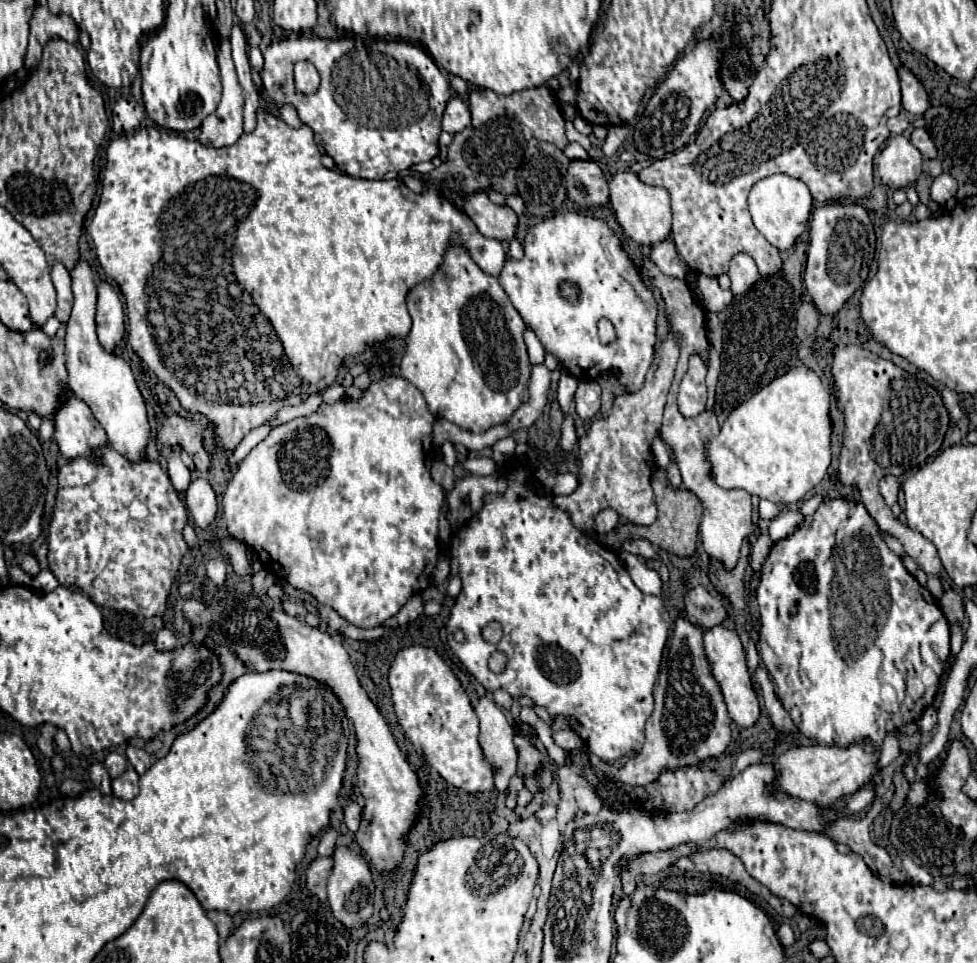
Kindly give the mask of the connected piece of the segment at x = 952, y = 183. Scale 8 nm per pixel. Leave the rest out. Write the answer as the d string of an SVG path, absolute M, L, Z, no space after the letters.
M941 173L939 177L933 179L931 185L931 199L939 205L945 205L951 197L955 197L957 193L957 181L955 177L951 177L949 173Z

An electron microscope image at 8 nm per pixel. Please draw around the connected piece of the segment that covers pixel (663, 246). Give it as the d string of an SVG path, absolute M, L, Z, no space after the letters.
M669 237L655 243L655 245L651 245L649 257L665 275L673 275L673 277L679 277L679 279L685 277L683 261L681 261L681 257L677 253L677 247L673 245L673 241Z

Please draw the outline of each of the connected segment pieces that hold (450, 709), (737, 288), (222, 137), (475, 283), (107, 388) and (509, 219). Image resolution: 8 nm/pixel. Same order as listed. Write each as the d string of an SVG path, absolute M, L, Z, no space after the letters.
M407 647L399 651L389 667L389 685L393 695L393 707L397 713L397 721L405 731L405 737L413 743L415 751L429 763L437 773L457 789L467 793L483 793L495 789L495 767L485 759L483 749L479 745L479 717L461 687L459 679L453 677L451 669L445 661L427 647Z
M737 253L731 259L731 267L729 267L729 277L731 277L731 293L733 295L741 295L745 293L761 275L759 269L753 261L751 255L747 253Z
M221 41L219 45L219 67L223 79L223 97L213 115L209 115L201 123L199 143L205 147L227 147L233 145L243 135L243 105L245 95L237 75L233 71L231 47L229 41Z
M451 245L445 251L437 273L407 293L407 309L413 327L407 335L407 347L401 359L401 377L423 393L435 417L443 417L471 433L485 433L493 425L505 423L529 399L531 363L523 343L525 323L499 281L483 273L465 247Z
M79 261L71 271L73 279L73 311L67 321L67 337L65 337L65 357L69 371L69 387L71 391L85 401L95 419L107 433L107 443L119 451L129 461L139 461L145 457L147 443L151 439L151 427L147 419L145 401L137 389L135 377L127 361L121 357L107 353L95 335L95 313L97 313L97 287L93 283L93 275L87 263Z
M479 191L465 199L465 215L477 225L479 233L491 239L513 239L517 229L517 215L509 207L499 207Z

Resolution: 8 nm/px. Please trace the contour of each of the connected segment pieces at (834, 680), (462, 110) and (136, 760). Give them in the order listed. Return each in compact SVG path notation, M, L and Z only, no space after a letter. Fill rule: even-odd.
M843 499L823 501L813 515L805 517L805 521L799 525L799 529L793 535L777 541L771 547L771 553L761 569L761 583L756 590L756 598L759 613L761 613L759 655L769 671L771 681L775 683L775 693L777 693L783 709L789 713L791 721L797 725L797 729L807 739L817 741L819 745L825 745L825 747L849 747L849 745L869 739L875 747L881 749L887 735L899 731L903 725L919 721L923 711L933 703L935 693L939 689L939 679L949 667L950 626L947 625L947 619L941 613L933 595L925 587L921 587L913 575L909 575L909 571L903 567L901 559L883 543L883 539L879 537L879 527L875 525L875 521L869 517L869 513L865 511L865 507L861 503L849 503ZM795 601L799 603L799 611L795 617L791 617L789 609L791 609L791 605L795 605ZM881 685L891 685L897 691L897 695L895 695L897 701L885 703L881 707L881 699L879 699Z
M453 97L447 103L447 109L443 113L443 131L447 133L459 133L461 129L471 125L471 111L465 101L459 97Z
M129 747L127 749L127 757L129 757L129 763L133 765L133 769L143 775L149 767L151 767L151 755L145 751L145 749L139 749L139 747Z

